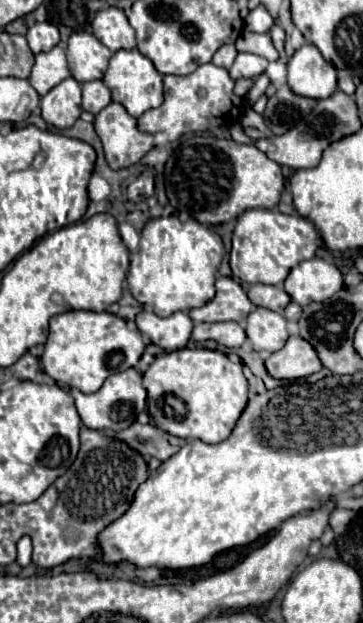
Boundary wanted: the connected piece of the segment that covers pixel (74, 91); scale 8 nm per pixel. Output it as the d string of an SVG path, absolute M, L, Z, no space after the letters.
M73 77L61 81L41 97L41 117L57 129L71 127L81 113L81 85Z

